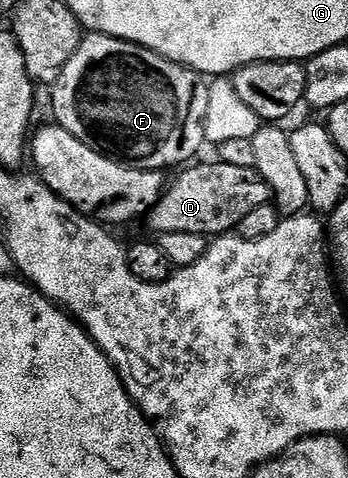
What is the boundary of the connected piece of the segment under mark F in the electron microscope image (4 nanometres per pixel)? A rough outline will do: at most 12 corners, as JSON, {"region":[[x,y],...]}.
{"region":[[100,32],[51,92],[54,123],[141,170],[203,131],[200,73]]}

